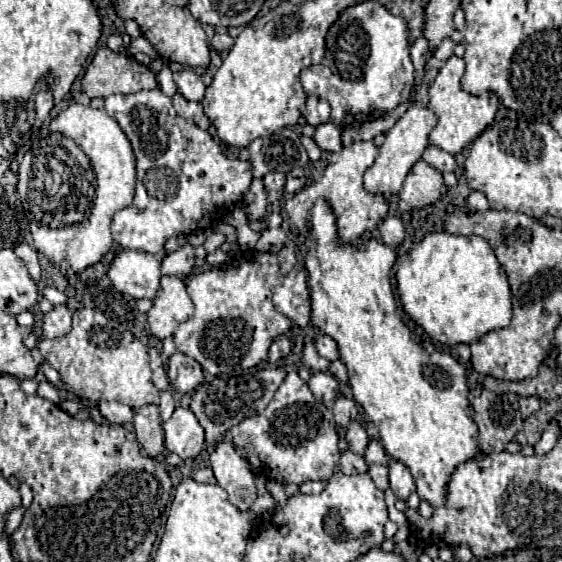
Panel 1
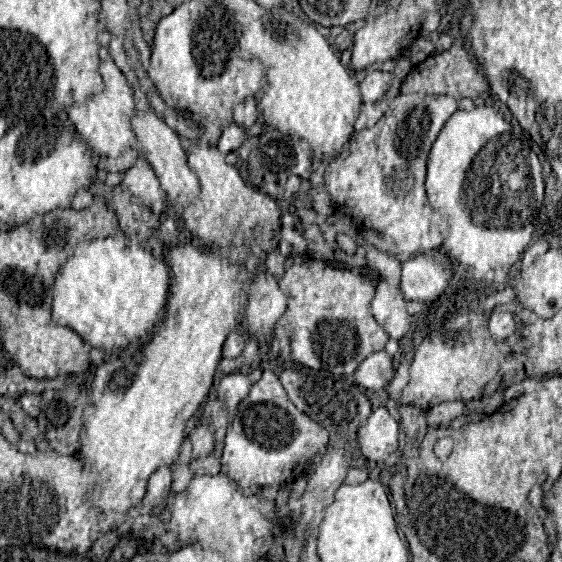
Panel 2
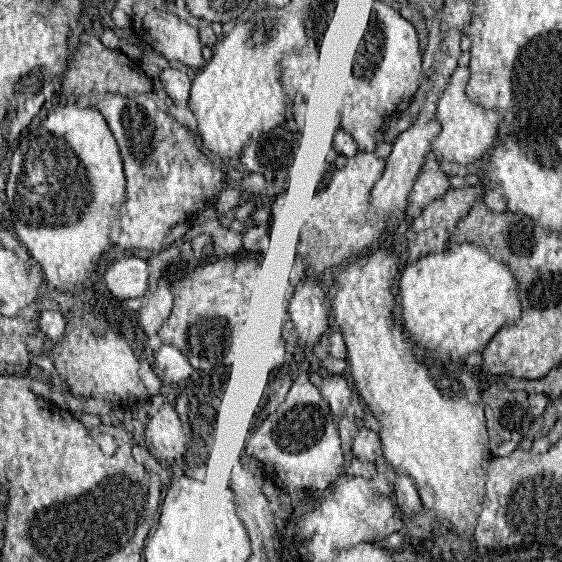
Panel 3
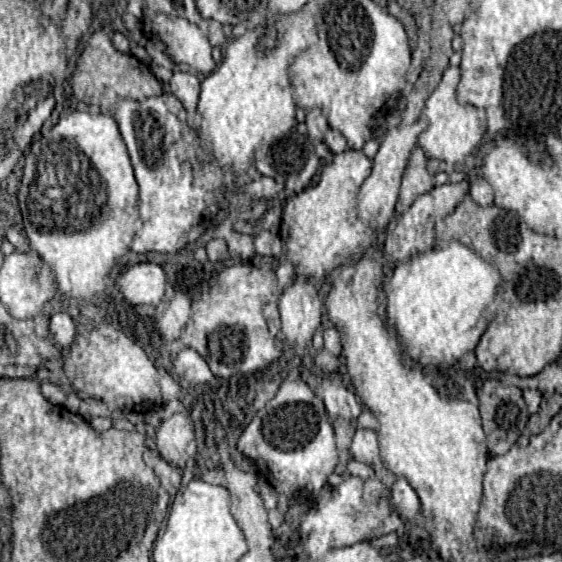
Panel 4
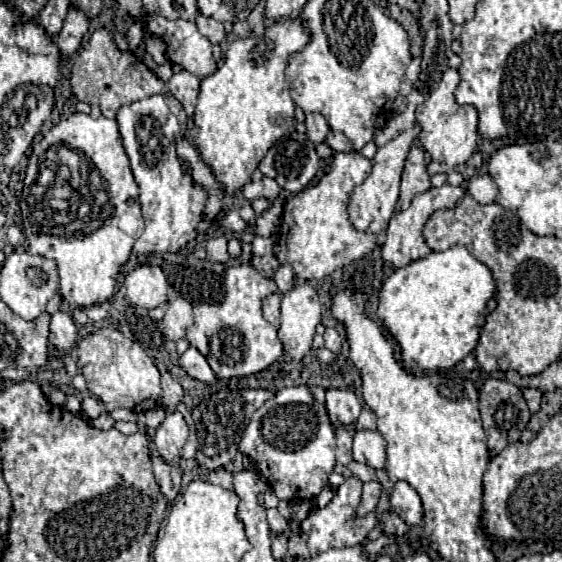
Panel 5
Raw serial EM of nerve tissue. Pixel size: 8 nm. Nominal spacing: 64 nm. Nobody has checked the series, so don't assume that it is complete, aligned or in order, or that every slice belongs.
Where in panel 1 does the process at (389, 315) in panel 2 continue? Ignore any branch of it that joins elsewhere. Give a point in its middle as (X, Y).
(172, 305)

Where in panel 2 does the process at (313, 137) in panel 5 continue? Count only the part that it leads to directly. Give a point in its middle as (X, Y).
(244, 115)

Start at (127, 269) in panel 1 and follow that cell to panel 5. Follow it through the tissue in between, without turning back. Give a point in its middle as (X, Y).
(148, 287)

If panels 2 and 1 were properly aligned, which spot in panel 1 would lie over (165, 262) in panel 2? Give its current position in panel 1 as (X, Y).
(396, 262)

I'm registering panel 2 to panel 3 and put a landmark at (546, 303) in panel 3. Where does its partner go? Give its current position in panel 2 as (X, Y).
(27, 299)

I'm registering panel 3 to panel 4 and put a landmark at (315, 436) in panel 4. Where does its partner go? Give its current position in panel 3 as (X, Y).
(320, 438)

